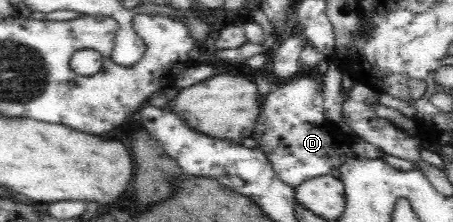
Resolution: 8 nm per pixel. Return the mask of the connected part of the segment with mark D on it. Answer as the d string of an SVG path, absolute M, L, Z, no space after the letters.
M293 77L284 86L274 89L267 95L267 99L260 111L259 118L253 126L250 138L265 153L275 173L283 183L297 187L306 179L329 175L333 169L340 169L351 159L359 156L353 151L356 138L353 134L346 135L336 125L333 125L325 116L323 85L321 81L309 77Z

